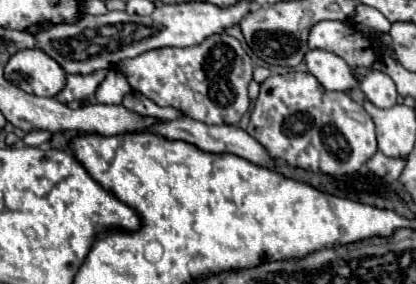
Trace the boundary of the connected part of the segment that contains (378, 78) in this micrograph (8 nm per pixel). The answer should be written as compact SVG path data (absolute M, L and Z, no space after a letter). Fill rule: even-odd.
M375 70L367 76L363 76L359 80L359 88L365 92L365 96L377 106L377 108L389 108L389 106L395 106L395 100L397 100L397 90L395 90L395 84L393 80Z

